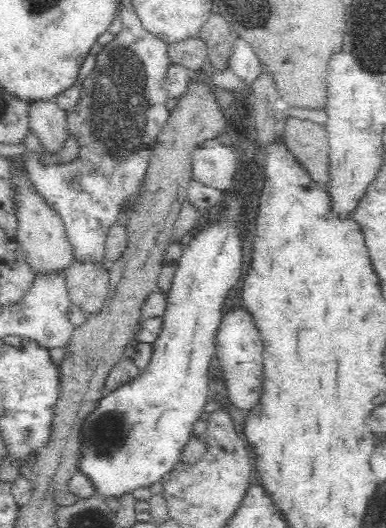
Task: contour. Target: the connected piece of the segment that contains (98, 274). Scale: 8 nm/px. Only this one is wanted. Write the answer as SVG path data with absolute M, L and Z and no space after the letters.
M74 262L65 273L66 289L71 301L87 317L102 311L109 294L108 270Z

